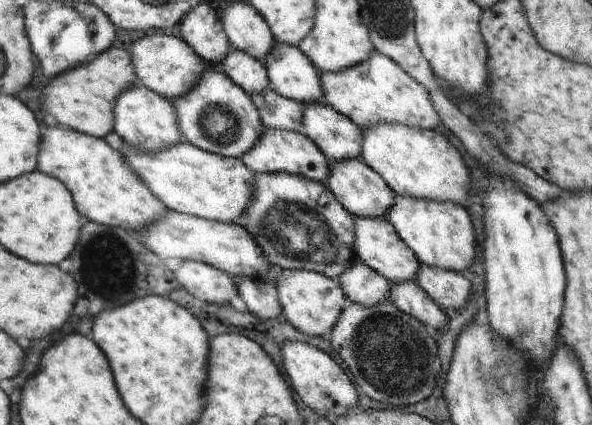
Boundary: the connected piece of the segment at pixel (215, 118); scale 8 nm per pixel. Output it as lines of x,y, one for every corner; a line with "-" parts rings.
204,71
193,88
173,104
184,139
198,149
224,157
241,158
266,129
251,97
224,73

